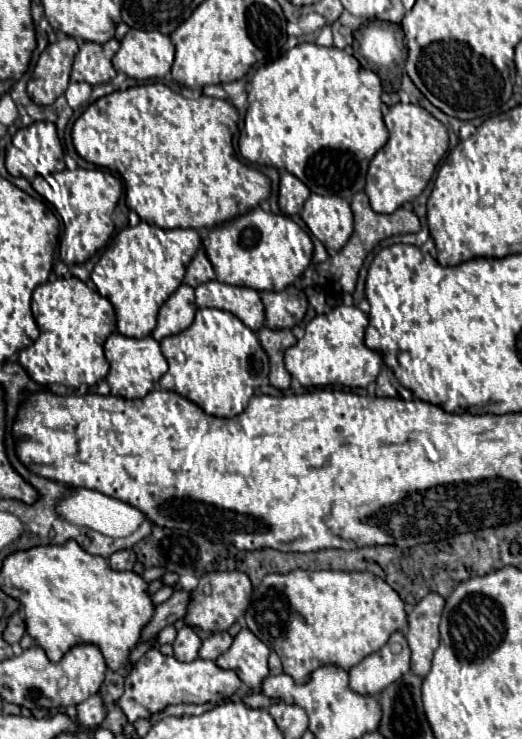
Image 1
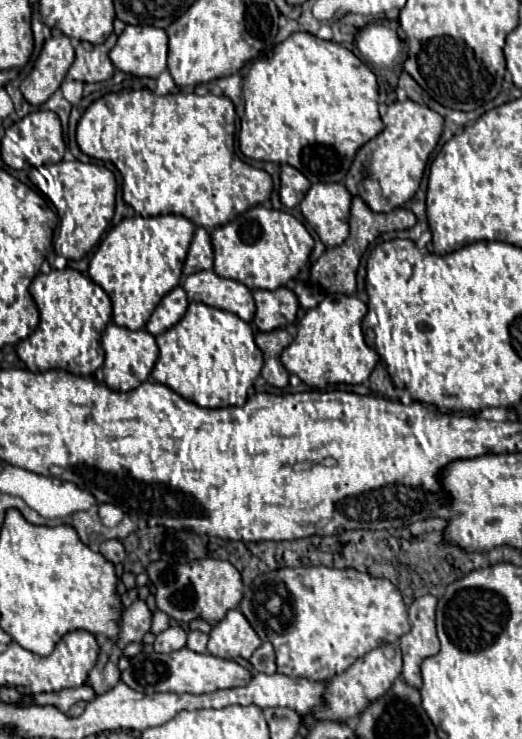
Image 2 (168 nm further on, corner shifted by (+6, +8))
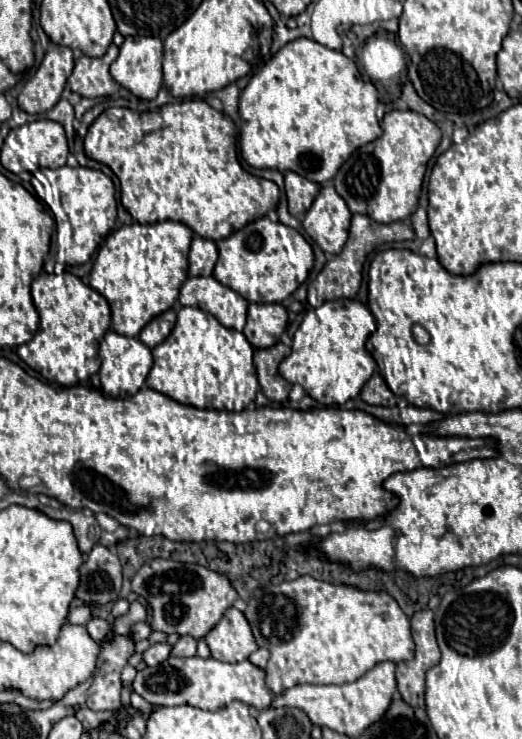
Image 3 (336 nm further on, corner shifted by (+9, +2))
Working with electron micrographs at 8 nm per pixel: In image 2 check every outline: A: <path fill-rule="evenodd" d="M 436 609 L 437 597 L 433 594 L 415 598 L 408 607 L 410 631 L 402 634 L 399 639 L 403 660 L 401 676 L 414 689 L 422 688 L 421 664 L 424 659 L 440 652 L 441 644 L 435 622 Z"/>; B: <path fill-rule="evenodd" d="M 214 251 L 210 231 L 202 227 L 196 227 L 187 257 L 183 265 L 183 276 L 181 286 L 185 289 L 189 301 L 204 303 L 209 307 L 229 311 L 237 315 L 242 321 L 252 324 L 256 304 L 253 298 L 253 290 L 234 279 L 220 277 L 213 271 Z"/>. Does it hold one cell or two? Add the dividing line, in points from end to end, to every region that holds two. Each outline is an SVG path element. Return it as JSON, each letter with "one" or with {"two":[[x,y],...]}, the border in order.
{"A":"one","B":{"two":[[212,270],[197,270],[184,277]]}}

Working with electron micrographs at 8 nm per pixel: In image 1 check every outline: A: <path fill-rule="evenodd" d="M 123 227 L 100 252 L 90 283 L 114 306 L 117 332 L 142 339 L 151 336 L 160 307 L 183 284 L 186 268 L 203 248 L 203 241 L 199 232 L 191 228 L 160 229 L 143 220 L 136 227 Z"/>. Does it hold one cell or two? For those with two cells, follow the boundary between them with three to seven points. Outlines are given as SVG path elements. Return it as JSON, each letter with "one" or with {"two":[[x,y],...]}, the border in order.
{"A":"one"}

